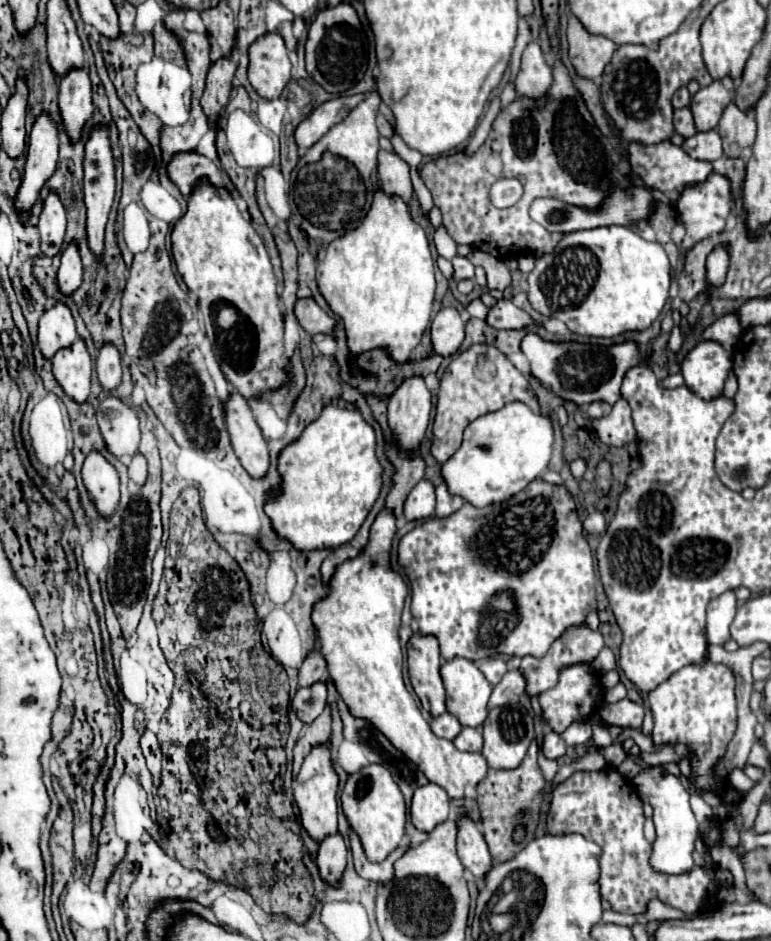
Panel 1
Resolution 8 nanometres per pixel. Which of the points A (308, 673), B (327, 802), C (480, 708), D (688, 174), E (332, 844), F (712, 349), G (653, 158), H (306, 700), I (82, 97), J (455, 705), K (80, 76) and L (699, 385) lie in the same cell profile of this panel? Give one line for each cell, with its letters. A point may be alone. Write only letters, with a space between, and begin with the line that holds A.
A
B
C J
D G
E
F L
H
I K

